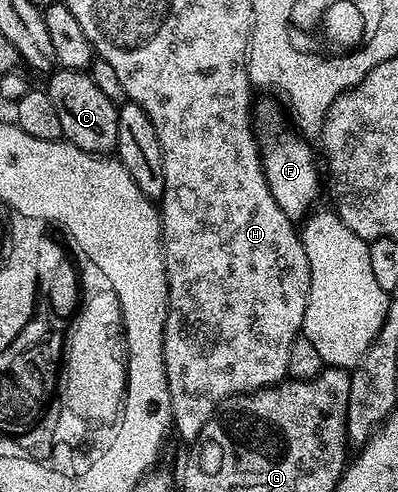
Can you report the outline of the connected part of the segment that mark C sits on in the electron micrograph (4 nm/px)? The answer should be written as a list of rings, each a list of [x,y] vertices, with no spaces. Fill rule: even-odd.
[[[57,69],[47,76],[46,90],[62,124],[67,142],[93,153],[115,152],[118,141],[118,107],[94,85],[88,71]]]

